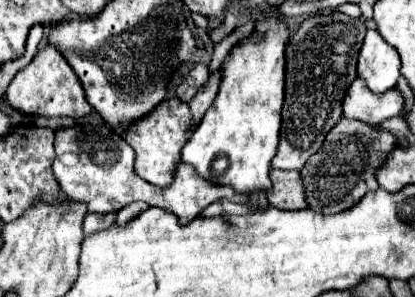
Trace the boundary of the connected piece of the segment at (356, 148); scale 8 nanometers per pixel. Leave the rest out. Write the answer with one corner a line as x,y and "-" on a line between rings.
342,117
326,135
322,147
306,161
306,165
300,171
308,207
322,213
340,213
352,207
358,199
362,199
366,191
376,191
376,173
394,147
396,137
390,131
382,131
380,127

